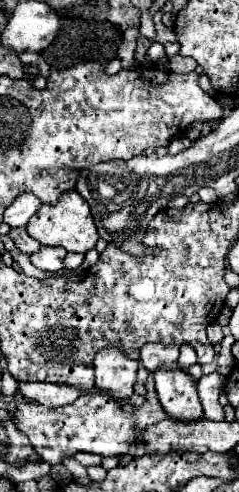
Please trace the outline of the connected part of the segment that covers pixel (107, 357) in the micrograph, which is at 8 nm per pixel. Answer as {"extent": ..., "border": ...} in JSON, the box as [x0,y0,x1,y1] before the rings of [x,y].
{"extent":[94,346,138,402],"border":[[[106,346],[94,358],[94,384],[102,390],[108,390],[112,398],[118,398],[118,402],[124,402],[134,392],[138,366],[138,358],[130,358],[118,346]]]}

